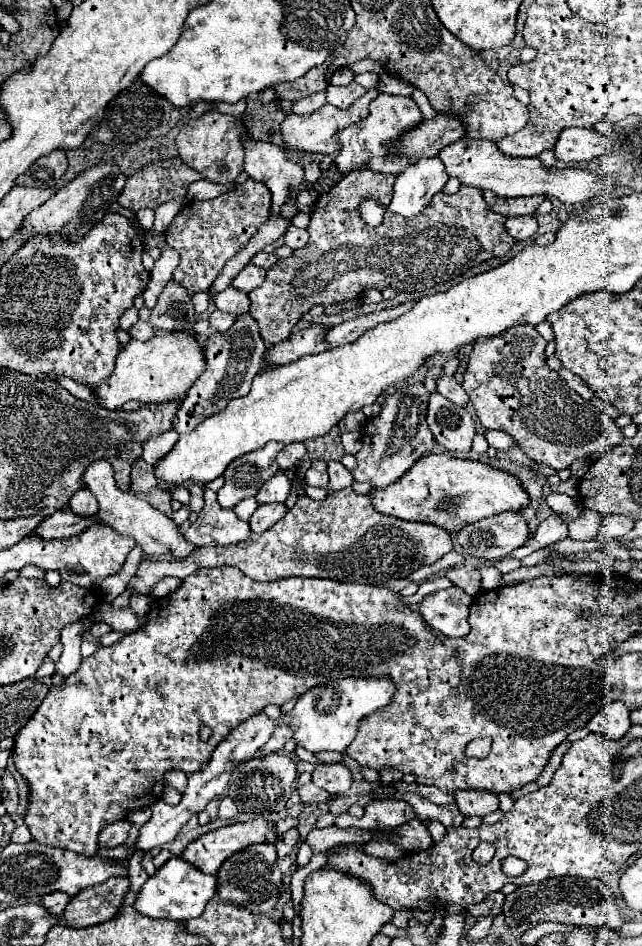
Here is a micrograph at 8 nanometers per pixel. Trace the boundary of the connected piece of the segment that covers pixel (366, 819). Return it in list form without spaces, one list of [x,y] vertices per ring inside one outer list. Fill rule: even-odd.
[[[373,799],[365,805],[365,815],[361,819],[349,816],[344,813],[335,819],[335,825],[339,828],[356,827],[359,829],[387,829],[397,827],[415,817],[415,811],[409,803],[399,799]]]

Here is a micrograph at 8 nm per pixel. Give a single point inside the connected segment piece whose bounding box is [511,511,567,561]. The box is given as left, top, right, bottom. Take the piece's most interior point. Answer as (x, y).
(553, 529)

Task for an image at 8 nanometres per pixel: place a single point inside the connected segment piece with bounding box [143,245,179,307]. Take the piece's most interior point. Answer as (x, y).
(161, 273)

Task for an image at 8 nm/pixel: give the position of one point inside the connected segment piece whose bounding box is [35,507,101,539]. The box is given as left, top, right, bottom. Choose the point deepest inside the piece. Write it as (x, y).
(62, 524)

